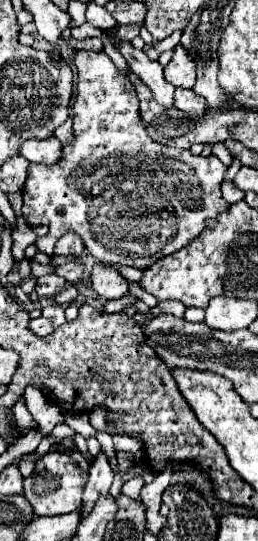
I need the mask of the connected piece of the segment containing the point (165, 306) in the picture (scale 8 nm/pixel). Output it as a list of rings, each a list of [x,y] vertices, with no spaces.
[[[159,301],[155,307],[151,307],[151,309],[145,313],[145,319],[149,321],[149,319],[161,315],[161,313],[171,313],[171,315],[175,315],[175,317],[183,317],[185,305],[181,305],[181,303],[177,303],[177,301]]]

